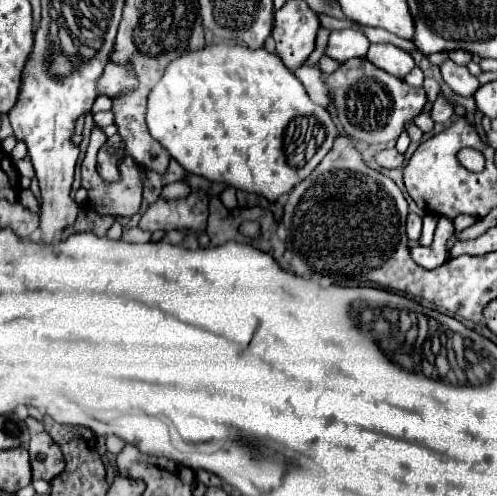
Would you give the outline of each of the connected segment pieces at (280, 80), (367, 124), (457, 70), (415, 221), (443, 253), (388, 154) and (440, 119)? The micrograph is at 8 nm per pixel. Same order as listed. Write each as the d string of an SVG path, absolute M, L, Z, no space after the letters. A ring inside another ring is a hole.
M211 44L211 46L205 46L201 50L193 50L193 52L187 52L183 54L181 58L175 58L173 62L169 62L169 66L165 68L161 80L157 82L157 86L151 90L149 94L149 102L147 102L147 112L145 112L145 120L147 120L147 126L149 126L149 132L151 136L171 154L171 158L175 158L187 172L191 174L199 174L207 180L213 180L213 182L225 182L229 186L235 186L239 190L245 190L245 192L255 192L255 194L261 194L269 200L277 200L281 194L287 194L295 184L301 182L303 178L303 168L311 162L311 158L315 156L315 162L313 162L313 168L315 164L321 162L321 158L331 150L335 138L339 136L339 128L335 126L331 114L315 104L309 94L305 92L305 88L301 86L301 82L295 78L295 74L283 64L283 60L277 56L277 54L271 54L267 52L265 48L247 48L243 44Z
M351 58L325 78L337 120L343 130L363 142L379 144L397 140L407 121L419 115L427 102L425 90L408 85L404 79L393 78L385 70L373 66L367 58Z
M449 58L441 64L440 72L443 74L443 80L449 84L449 88L459 96L473 96L475 90L479 88L479 80L471 76L467 66L459 66Z
M417 214L407 216L407 236L409 240L419 240L421 236L421 218Z
M437 238L437 240L433 240L433 244L427 246L427 248L421 246L421 244L413 244L413 246L411 246L411 256L413 256L413 260L415 260L419 266L433 270L433 268L441 266L441 264L449 258L449 252L445 250L445 242Z
M385 148L375 152L375 162L381 168L399 168L403 164L403 154L399 154L395 148Z
M440 94L433 103L431 117L436 123L445 123L451 118L453 112L452 105Z

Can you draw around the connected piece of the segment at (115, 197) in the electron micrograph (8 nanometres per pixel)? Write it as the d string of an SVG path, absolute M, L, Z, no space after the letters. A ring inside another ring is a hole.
M99 126L93 128L91 132L91 142L85 154L85 160L81 164L81 174L83 174L83 188L89 192L85 206L99 212L99 214L109 214L109 216L133 216L139 212L141 206L141 168L139 166L123 166L121 168L121 178L117 182L107 182L101 178L97 172L97 152L103 146L107 136L101 132Z

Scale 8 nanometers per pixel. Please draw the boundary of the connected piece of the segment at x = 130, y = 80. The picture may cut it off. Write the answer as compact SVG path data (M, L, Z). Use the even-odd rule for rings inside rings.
M109 62L105 66L105 72L101 76L101 82L97 82L99 94L107 94L107 96L117 96L123 90L131 90L137 84L133 70L127 70L123 66L117 66L113 62Z

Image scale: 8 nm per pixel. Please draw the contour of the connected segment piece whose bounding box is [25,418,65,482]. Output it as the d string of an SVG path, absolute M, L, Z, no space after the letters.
M27 418L27 428L31 434L31 442L29 442L29 456L31 456L31 468L33 468L33 478L41 478L41 480L51 480L57 474L63 472L63 458L61 458L61 450L53 444L53 440L49 438L49 434L45 432L43 424Z

